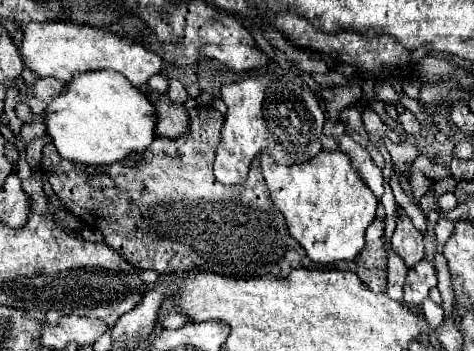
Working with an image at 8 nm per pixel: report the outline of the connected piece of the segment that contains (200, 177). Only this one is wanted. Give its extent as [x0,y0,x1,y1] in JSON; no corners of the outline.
[40,105,324,279]

